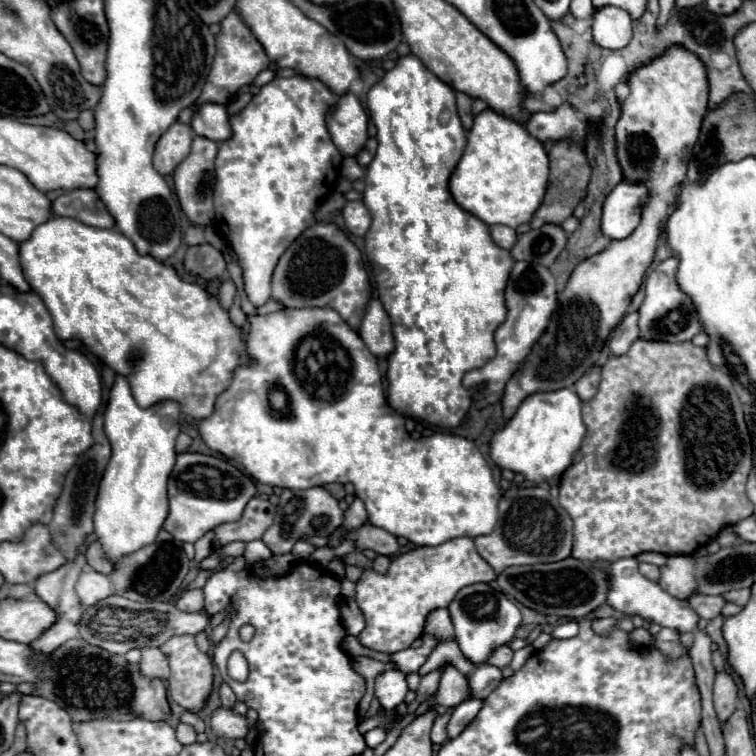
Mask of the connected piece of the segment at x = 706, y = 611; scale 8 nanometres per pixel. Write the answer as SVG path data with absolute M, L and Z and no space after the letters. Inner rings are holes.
M692 595L688 601L696 609L696 613L708 621L722 615L722 607L726 605L724 597L708 597L708 595Z

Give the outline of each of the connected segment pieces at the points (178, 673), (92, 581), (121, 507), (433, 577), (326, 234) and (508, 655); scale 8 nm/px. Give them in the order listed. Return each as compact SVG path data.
M182 635L182 637L172 637L168 639L162 647L160 647L168 659L170 659L170 669L172 669L172 675L168 679L168 687L170 687L170 695L172 699L186 707L188 711L196 713L202 709L210 689L212 689L212 661L206 653L200 653L196 643L194 643L194 637L192 635Z
M86 569L76 581L76 593L84 607L92 607L108 595L112 595L112 583L106 575Z
M118 375L116 383L110 391L110 401L104 413L104 431L112 445L112 457L108 461L108 467L104 471L104 477L100 481L100 489L96 495L96 511L94 511L94 533L98 537L98 543L104 549L104 555L110 563L116 563L120 557L134 553L136 549L142 549L144 545L150 545L156 541L156 533L164 525L164 517L168 517L168 497L166 497L166 483L172 473L172 465L176 461L174 441L180 433L180 409L174 401L156 403L148 409L138 407L130 393L128 381Z
M456 537L438 547L418 547L398 555L390 563L390 573L378 575L374 569L368 569L356 585L356 601L366 617L366 629L358 639L366 649L382 653L408 649L420 639L426 617L434 609L448 607L464 585L492 583L494 579L494 569L476 553L470 537Z
M314 223L280 257L276 271L274 271L274 277L272 277L272 297L282 301L284 307L322 305L322 307L336 309L344 317L344 321L352 329L358 331L358 325L360 325L360 319L364 313L364 303L370 297L370 291L364 291L370 287L370 281L368 281L368 273L366 273L364 265L360 263L360 259L362 259L362 255L358 251L358 247L334 223Z
M502 645L500 649L496 649L492 655L490 655L490 659L488 659L488 663L490 665L496 665L496 667L508 667L510 665L510 661L512 661L512 655L514 655L514 651L508 647L508 645Z

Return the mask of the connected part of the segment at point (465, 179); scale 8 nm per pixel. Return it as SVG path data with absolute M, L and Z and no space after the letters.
M484 109L480 115L474 117L474 125L468 131L468 145L464 149L464 155L458 161L454 173L450 175L450 193L462 209L476 215L486 225L502 223L516 229L522 223L530 223L534 211L542 205L546 185L548 185L548 155L544 145L536 141L536 137L528 135L528 131L518 121L506 119L492 109Z

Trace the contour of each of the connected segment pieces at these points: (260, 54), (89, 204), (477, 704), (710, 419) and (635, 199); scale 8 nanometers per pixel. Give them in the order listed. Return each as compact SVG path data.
M232 11L228 17L224 17L224 21L220 23L222 25L222 31L220 35L216 37L216 47L218 47L218 53L214 57L214 63L212 63L212 69L210 69L210 75L206 79L206 85L202 89L202 95L198 97L198 101L190 107L190 109L184 109L180 113L180 123L188 123L190 121L190 115L192 111L196 109L196 105L200 103L218 103L218 105L228 105L230 99L238 93L240 87L252 83L256 79L256 75L268 67L270 59L268 55L264 53L264 47L260 45L260 41L252 35L250 27L244 23L244 19Z
M78 189L60 195L52 203L52 213L56 217L76 217L76 221L84 221L84 225L116 229L114 217L108 213L106 205L100 201L94 189Z
M468 699L468 701L460 703L460 705L454 709L452 719L450 719L450 723L448 723L448 737L454 739L456 735L460 735L460 733L468 727L468 723L476 717L476 713L482 709L482 705L484 705L482 699Z
M636 339L632 343L632 347L620 355L620 357L608 357L606 363L602 365L602 381L600 381L600 387L598 387L598 393L594 395L594 399L586 401L582 405L582 417L584 417L584 425L586 425L586 437L582 441L582 447L580 447L580 453L582 453L582 459L576 463L576 465L570 465L564 473L562 473L562 481L560 481L560 505L568 511L568 515L572 517L574 521L574 551L572 551L572 557L576 559L586 559L586 561L618 561L622 557L636 557L638 553L644 553L644 551L656 551L656 553L664 553L664 555L690 555L694 551L698 551L700 547L704 547L706 543L710 543L712 539L716 539L718 531L724 527L724 525L734 525L746 517L752 515L752 503L748 501L746 497L746 479L748 479L748 473L752 469L752 441L750 441L750 433L748 433L748 427L746 427L746 421L744 421L744 409L742 409L742 403L740 403L740 397L732 385L732 377L728 377L728 373L724 373L724 369L716 369L710 361L708 361L708 353L706 353L706 347L696 347L692 341L682 341L682 343L668 343L668 341L640 341Z
M622 181L612 189L612 193L604 201L602 209L602 231L610 239L628 237L636 225L640 223L640 209L648 201L648 189L638 181L632 185L630 181Z

